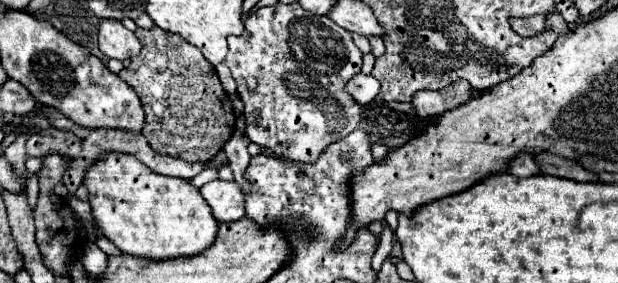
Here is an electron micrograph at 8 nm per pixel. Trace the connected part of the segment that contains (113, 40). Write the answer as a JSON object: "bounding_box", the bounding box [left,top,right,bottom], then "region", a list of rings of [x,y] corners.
{"bounding_box":[98,19,140,61],"region":[[[102,19],[100,21],[98,45],[100,45],[100,51],[108,59],[118,59],[118,61],[126,61],[126,59],[140,53],[138,37],[116,19]]]}

